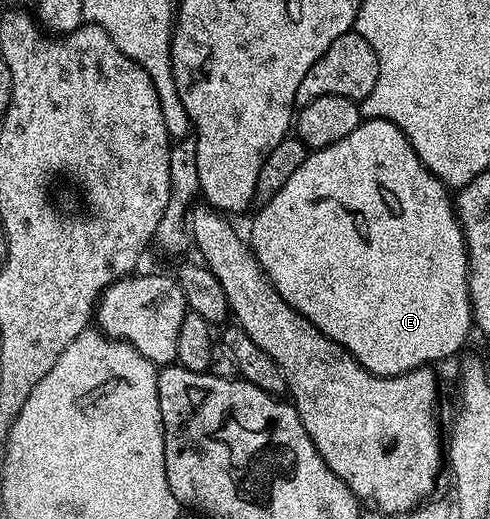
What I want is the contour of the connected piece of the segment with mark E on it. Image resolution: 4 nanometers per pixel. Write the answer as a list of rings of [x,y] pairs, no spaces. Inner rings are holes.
[[[368,118],[363,120],[355,130],[348,132],[348,136],[344,136],[344,140],[336,140],[336,144],[325,146],[319,150],[310,150],[306,155],[304,164],[300,164],[300,168],[296,168],[296,172],[292,172],[292,176],[288,176],[284,188],[280,188],[280,192],[276,192],[276,196],[272,196],[267,202],[261,203],[259,210],[262,211],[254,218],[254,231],[248,234],[248,242],[258,258],[258,262],[262,265],[262,270],[269,276],[270,283],[276,288],[276,292],[280,292],[280,296],[284,296],[284,300],[293,310],[300,312],[316,328],[320,328],[320,332],[324,332],[324,336],[328,336],[336,344],[343,346],[346,353],[353,356],[368,372],[377,374],[379,378],[387,378],[388,376],[396,376],[397,374],[406,374],[409,370],[418,370],[421,366],[430,366],[431,364],[435,364],[434,362],[440,361],[441,358],[452,357],[453,354],[465,344],[466,337],[469,336],[470,330],[472,334],[474,311],[470,309],[470,293],[468,292],[466,237],[463,236],[462,225],[458,222],[456,206],[452,201],[451,191],[448,189],[445,182],[440,181],[438,177],[423,164],[420,160],[420,156],[412,148],[408,136],[404,136],[404,132],[400,128],[396,128],[396,124],[392,124],[383,118]]]

